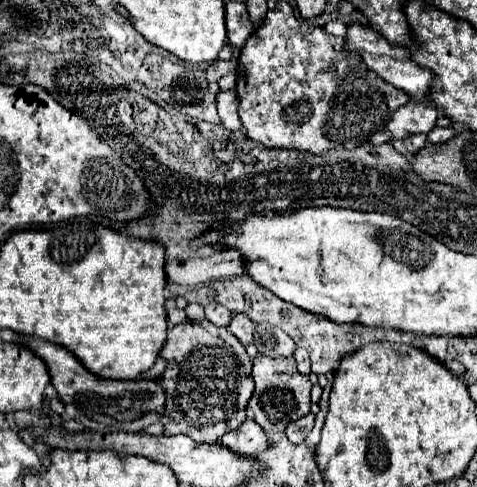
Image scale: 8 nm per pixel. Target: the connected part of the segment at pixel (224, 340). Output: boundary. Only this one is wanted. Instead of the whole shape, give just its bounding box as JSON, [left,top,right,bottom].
[159,321,255,443]

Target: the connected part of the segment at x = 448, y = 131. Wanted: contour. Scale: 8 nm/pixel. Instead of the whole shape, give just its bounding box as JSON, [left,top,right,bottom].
[429,127,453,143]

